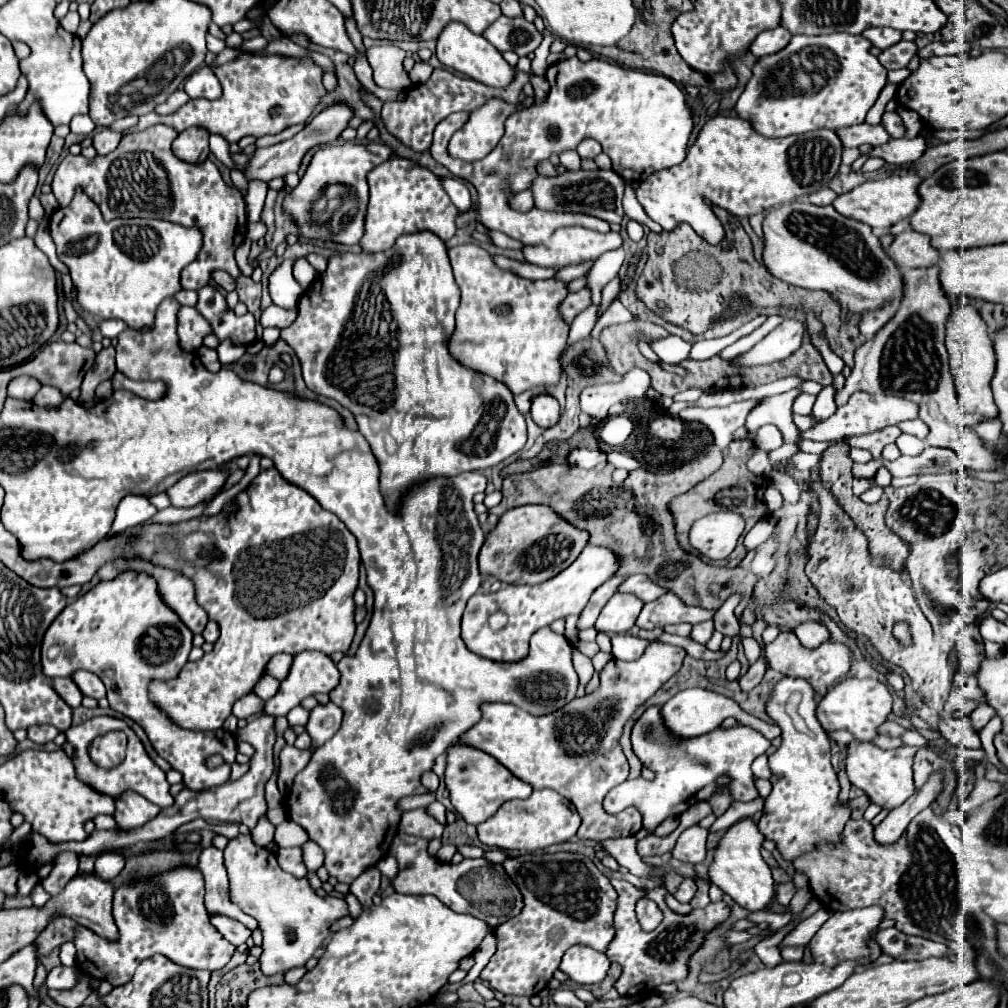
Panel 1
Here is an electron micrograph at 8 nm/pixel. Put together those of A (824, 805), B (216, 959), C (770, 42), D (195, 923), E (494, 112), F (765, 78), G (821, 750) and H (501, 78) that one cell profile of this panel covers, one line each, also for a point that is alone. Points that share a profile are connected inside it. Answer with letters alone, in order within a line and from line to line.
A G
B D
C
E
F
H

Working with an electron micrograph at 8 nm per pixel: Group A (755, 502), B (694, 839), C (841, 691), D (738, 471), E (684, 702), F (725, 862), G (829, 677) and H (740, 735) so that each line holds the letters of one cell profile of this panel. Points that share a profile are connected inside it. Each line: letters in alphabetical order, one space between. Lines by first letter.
A D
B
C
E
F
G
H

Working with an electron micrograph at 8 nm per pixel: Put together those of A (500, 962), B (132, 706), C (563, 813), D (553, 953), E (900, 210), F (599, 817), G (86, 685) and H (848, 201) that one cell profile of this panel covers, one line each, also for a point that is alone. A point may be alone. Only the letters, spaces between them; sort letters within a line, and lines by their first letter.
A D
B
C
E H
F
G

